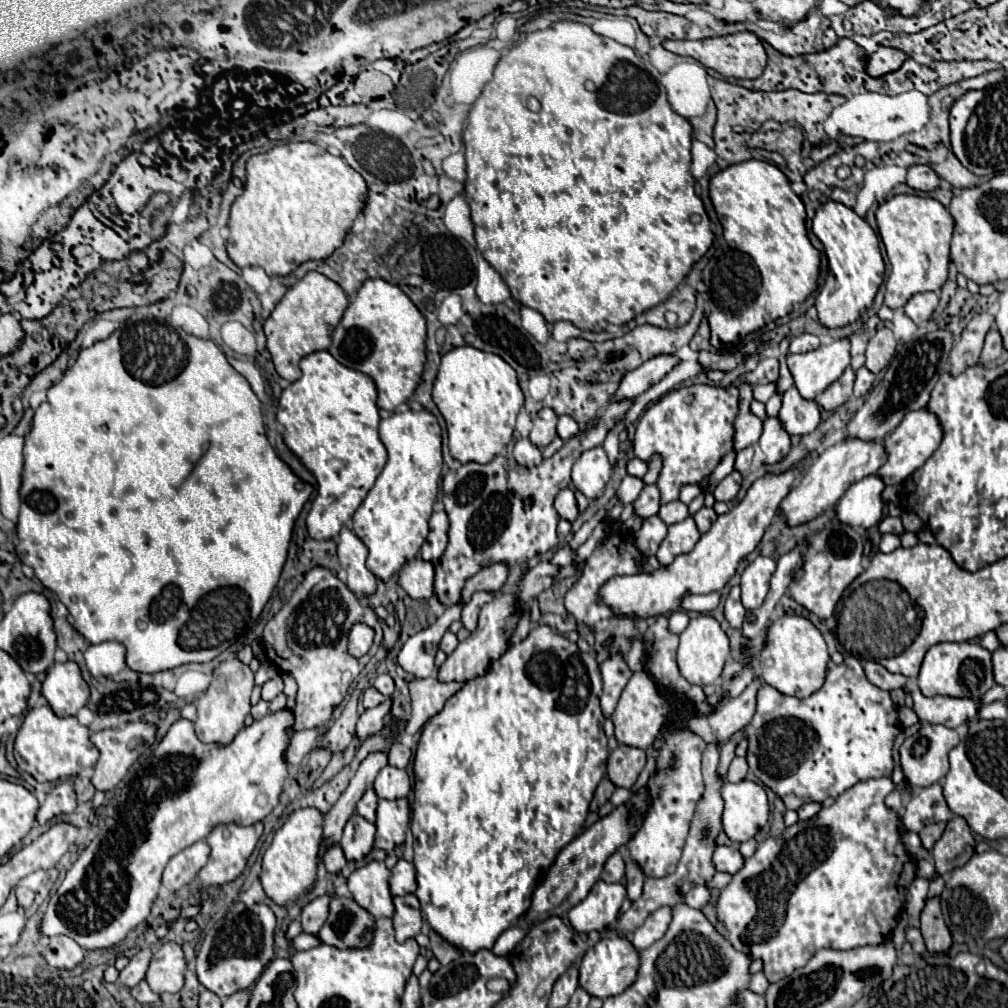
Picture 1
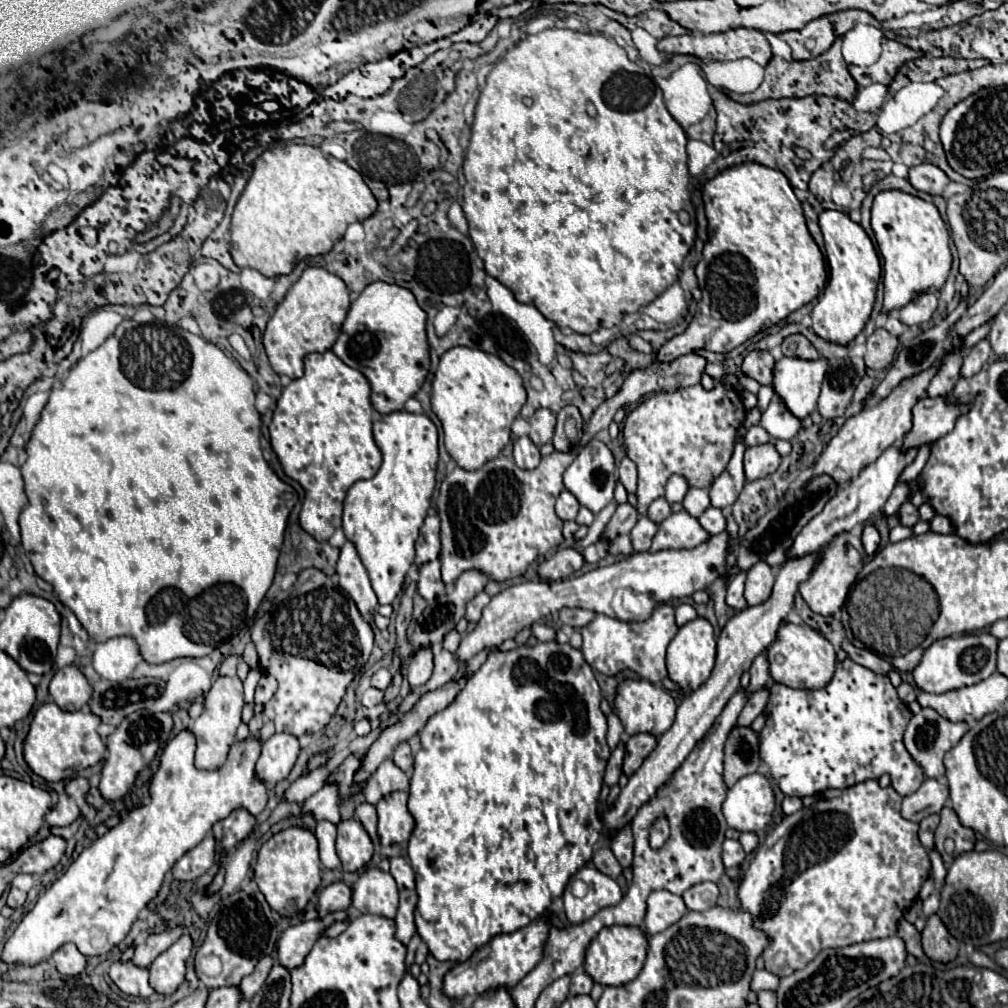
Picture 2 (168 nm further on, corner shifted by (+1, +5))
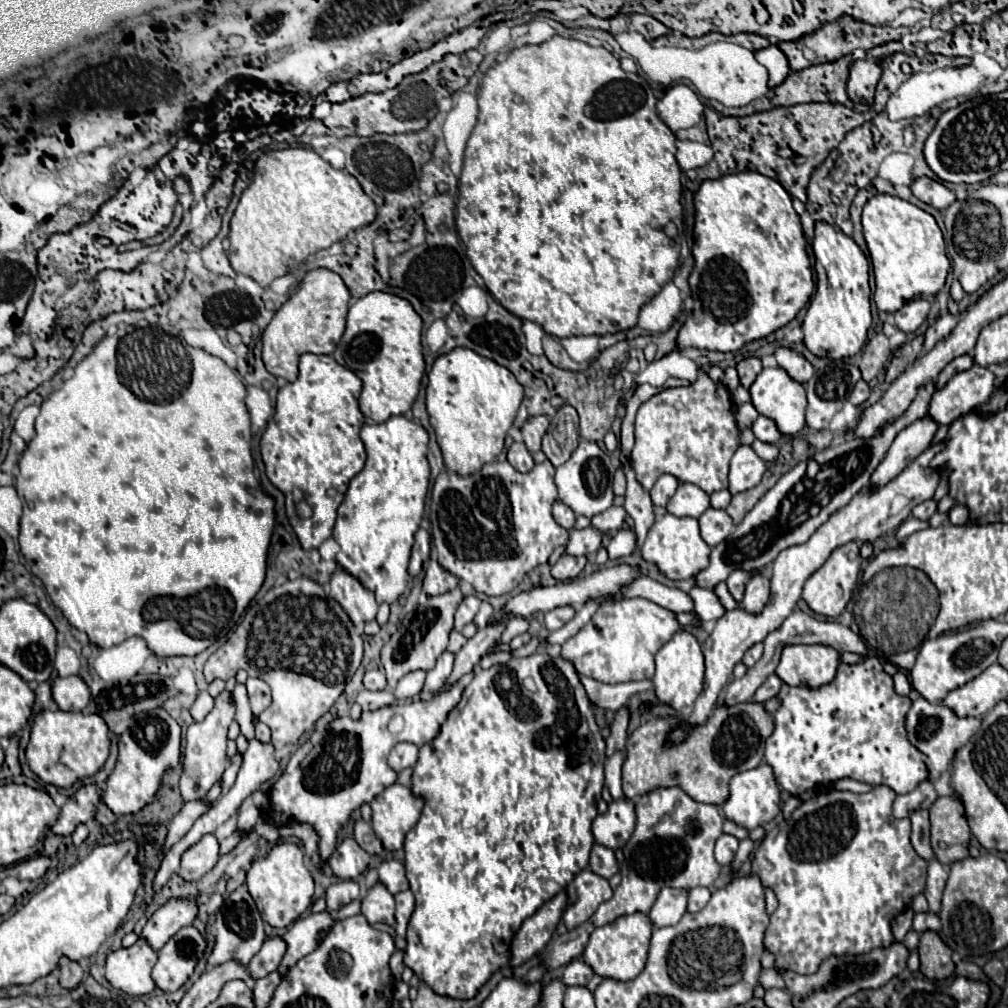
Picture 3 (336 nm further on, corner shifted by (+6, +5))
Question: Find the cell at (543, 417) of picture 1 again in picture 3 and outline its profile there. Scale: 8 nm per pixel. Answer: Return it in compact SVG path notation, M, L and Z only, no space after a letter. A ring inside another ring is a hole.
M530 416L524 426L522 426L522 436L524 436L524 444L530 452L538 452L540 450L540 442L542 436L548 430L548 418L546 416Z

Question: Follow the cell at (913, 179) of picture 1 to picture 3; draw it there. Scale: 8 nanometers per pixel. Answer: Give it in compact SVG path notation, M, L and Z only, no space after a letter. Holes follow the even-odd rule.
M928 176L916 178L910 188L912 188L912 194L914 194L918 200L934 206L934 208L940 210L940 212L944 212L946 206L950 206L950 204L956 200L956 196L954 196L954 192L952 192L950 188L946 188L942 182L932 180L932 178L928 178Z

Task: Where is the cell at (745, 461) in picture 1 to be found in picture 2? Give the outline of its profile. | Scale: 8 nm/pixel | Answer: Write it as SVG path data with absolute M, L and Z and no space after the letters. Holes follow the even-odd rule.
M751 426L745 434L745 446L755 446L755 444L767 444L773 442L773 438L761 428L761 426Z

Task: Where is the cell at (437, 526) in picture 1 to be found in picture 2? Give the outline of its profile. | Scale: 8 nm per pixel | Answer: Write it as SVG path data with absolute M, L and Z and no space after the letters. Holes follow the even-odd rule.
M433 514L433 516L425 518L425 524L419 530L419 538L417 538L415 544L414 563L421 566L423 562L437 560L439 550L441 550L441 544L439 544L439 518Z

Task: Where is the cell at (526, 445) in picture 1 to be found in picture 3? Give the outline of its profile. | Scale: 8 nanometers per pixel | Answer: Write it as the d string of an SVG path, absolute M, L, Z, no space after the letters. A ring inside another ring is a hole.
M514 442L508 448L508 462L518 470L518 472L528 472L534 466L534 460L526 448L524 442Z

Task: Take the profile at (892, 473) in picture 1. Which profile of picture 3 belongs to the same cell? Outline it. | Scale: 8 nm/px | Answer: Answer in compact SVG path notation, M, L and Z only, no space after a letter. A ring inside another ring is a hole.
M978 364L966 372L958 372L944 388L934 392L928 416L936 424L952 424L958 416L988 402L990 394L994 392L994 380L996 376Z

